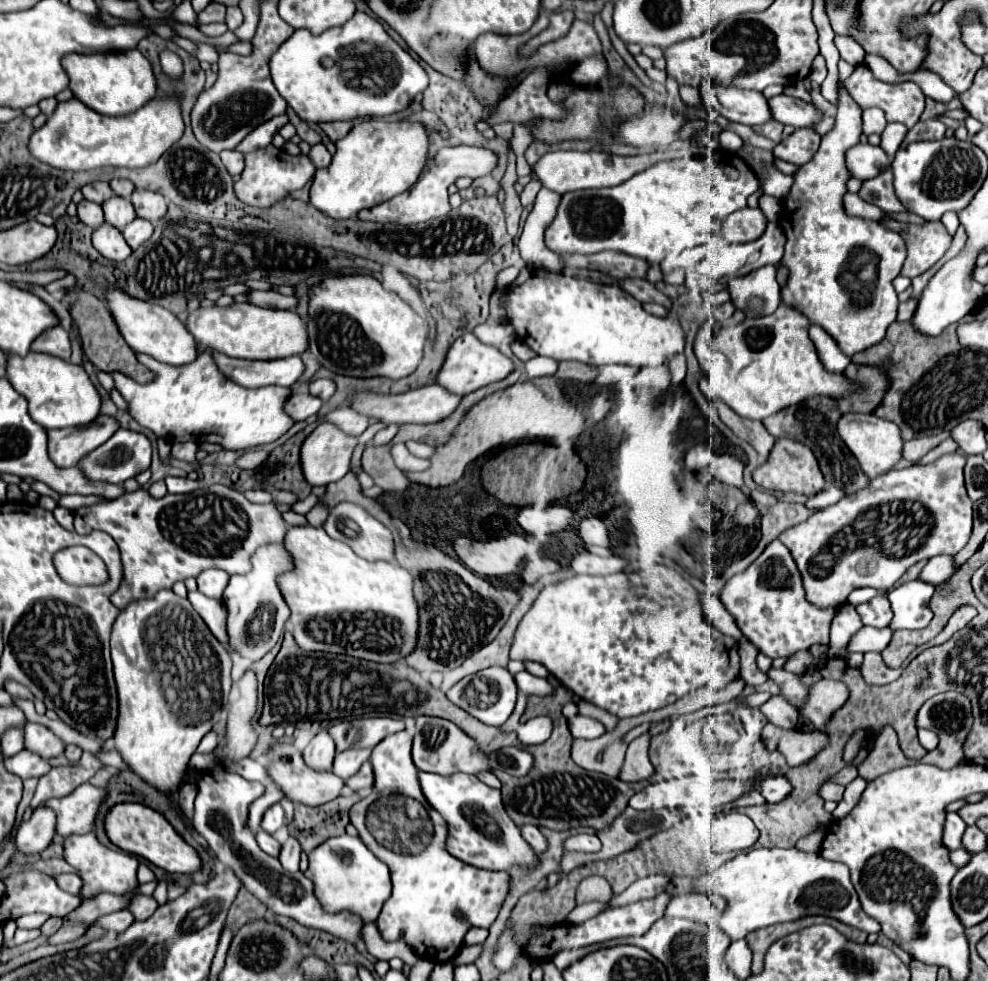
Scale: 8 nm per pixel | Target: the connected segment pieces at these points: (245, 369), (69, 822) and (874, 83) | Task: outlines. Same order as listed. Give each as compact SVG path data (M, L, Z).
M218 351L210 353L214 355L214 363L218 363L222 375L234 379L234 383L242 383L242 387L264 387L264 385L290 387L300 379L304 371L304 363L300 357L286 357L274 361L248 361L248 359L234 359Z
M90 783L80 785L70 795L60 799L50 799L42 803L56 813L56 833L62 837L74 833L90 833L94 827L94 817L104 801L106 791Z
M858 65L854 69L854 73L844 81L844 87L848 89L848 93L852 95L852 99L862 107L862 109L868 109L868 107L878 107L884 111L886 115L886 121L898 121L898 123L904 123L908 129L914 127L924 111L924 93L922 89L916 85L916 83L896 83L896 85L890 85L890 83L882 83L880 79L876 79L872 75L872 71L866 67L866 65Z

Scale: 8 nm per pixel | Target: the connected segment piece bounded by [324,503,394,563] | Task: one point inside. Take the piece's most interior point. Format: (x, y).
(374, 542)

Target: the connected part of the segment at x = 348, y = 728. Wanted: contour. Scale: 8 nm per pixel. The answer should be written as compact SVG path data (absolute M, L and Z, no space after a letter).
M374 717L374 719L342 721L338 725L328 727L328 733L336 743L336 751L346 751L346 749L372 749L386 735L398 733L402 729L404 729L404 721L400 719Z

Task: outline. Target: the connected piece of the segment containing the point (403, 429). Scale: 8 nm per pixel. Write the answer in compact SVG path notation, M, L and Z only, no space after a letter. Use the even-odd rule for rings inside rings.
M442 419L442 423L426 423L426 425L418 425L418 423L398 425L398 433L396 433L396 437L390 445L400 443L400 441L408 441L408 439L428 443L428 445L436 445L436 443L442 443L442 441L446 443L448 435L454 427L456 425L450 423L448 419Z

